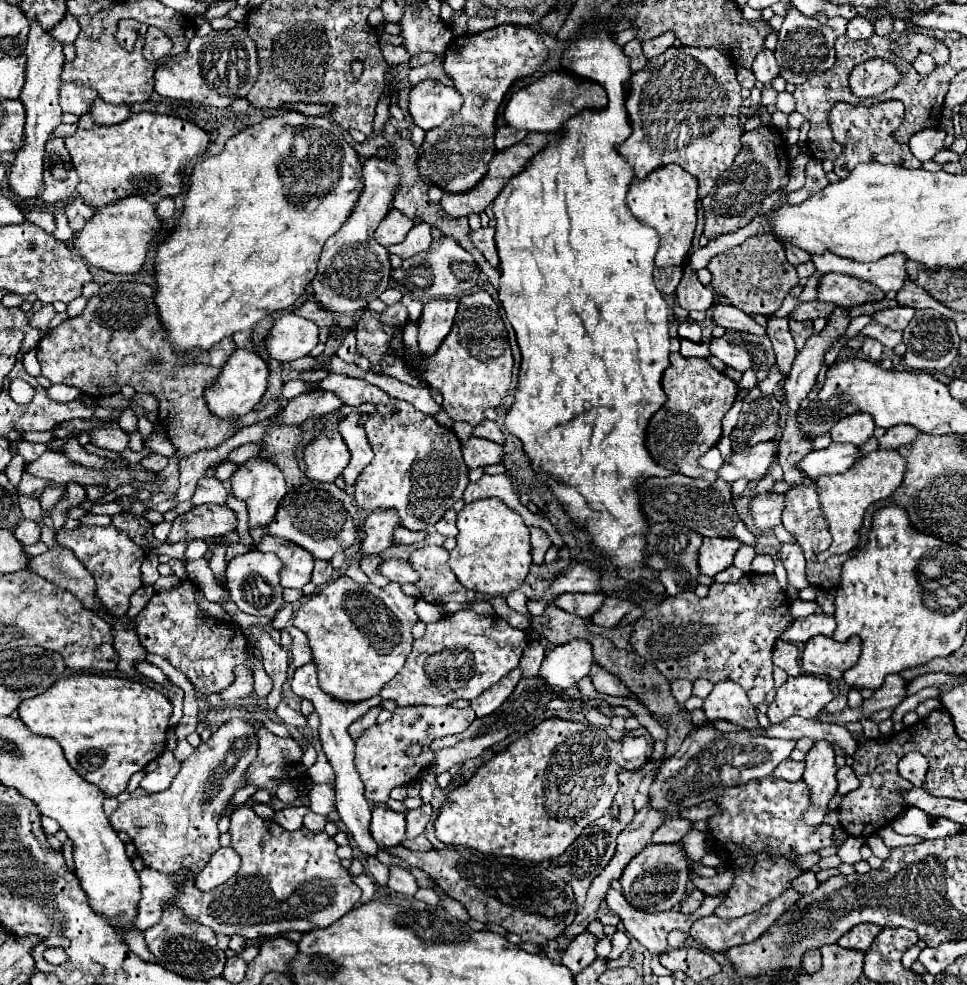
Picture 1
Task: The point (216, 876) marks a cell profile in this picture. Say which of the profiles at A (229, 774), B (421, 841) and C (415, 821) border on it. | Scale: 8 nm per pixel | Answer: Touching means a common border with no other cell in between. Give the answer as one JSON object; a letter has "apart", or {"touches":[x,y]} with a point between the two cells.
{"A":{"touches":[206,863]},"B":"apart","C":"apart"}

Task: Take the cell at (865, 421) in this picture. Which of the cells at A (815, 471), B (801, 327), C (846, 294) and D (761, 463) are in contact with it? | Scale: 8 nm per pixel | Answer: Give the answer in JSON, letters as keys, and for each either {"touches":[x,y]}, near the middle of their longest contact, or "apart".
{"A":{"touches":[846,442]},"B":"apart","C":"apart","D":"apart"}

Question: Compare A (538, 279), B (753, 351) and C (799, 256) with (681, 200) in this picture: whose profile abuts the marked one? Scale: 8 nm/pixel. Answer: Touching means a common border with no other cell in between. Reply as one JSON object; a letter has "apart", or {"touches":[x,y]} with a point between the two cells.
{"A":{"touches":[642,222]},"B":"apart","C":"apart"}

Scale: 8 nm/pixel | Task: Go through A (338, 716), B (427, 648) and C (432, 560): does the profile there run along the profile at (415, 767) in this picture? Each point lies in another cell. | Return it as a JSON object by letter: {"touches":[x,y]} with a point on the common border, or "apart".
{"A":{"touches":[359,776]},"B":{"touches":[424,705]},"C":"apart"}

